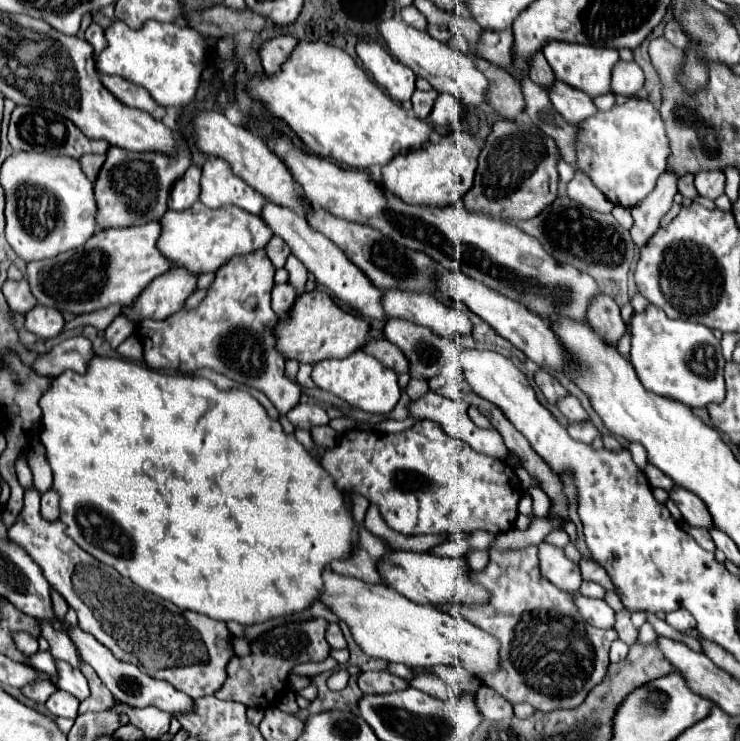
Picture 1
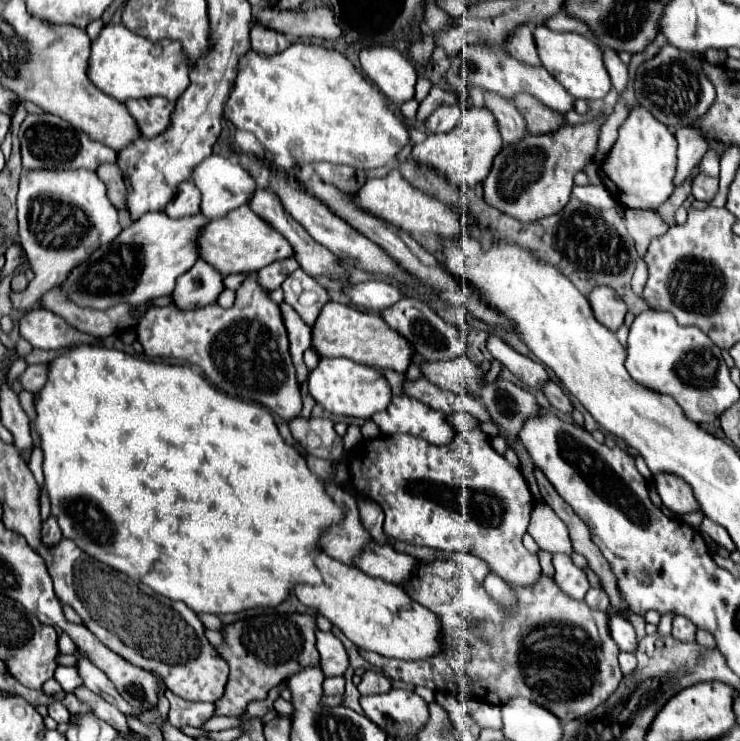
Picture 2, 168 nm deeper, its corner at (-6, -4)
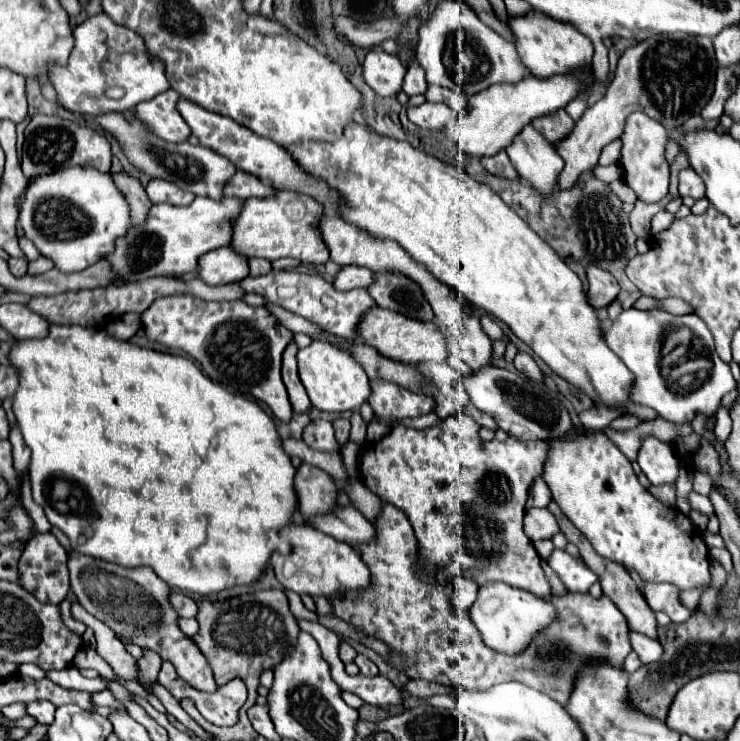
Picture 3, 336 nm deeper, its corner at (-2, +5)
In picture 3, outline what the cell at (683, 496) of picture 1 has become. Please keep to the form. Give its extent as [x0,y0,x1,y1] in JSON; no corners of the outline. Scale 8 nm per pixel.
[638,436,678,486]

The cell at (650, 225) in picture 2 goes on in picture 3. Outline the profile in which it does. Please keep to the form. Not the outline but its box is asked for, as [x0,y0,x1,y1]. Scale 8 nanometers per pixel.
[630,193,680,238]

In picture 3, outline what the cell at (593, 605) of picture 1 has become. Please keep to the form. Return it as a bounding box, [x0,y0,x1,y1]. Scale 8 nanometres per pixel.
[630,632,662,664]

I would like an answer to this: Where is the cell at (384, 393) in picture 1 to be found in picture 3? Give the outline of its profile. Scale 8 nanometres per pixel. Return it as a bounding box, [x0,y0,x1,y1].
[298,340,370,412]

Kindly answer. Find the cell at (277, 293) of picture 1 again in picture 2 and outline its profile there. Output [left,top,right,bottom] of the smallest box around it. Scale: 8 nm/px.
[280,301,312,383]

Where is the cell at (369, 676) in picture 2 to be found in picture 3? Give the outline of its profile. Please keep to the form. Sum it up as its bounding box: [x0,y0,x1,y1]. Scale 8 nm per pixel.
[354,654,378,676]

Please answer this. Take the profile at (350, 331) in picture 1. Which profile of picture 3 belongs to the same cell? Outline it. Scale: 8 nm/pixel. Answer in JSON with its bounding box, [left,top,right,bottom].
[358,308,450,364]

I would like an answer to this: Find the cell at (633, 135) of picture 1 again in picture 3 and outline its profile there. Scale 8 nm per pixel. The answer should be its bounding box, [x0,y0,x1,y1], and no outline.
[620,112,670,202]

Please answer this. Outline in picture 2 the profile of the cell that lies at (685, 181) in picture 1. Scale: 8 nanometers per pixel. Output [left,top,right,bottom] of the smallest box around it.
[698,151,718,177]

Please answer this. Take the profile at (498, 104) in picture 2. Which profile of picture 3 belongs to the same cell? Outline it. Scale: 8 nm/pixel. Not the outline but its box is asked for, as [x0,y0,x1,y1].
[506,126,564,198]

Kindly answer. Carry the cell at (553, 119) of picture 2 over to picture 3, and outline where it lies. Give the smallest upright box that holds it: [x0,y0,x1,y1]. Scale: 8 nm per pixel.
[532,110,574,144]

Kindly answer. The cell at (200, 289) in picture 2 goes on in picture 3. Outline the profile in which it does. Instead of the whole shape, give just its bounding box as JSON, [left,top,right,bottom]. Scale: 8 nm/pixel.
[198,246,250,286]

